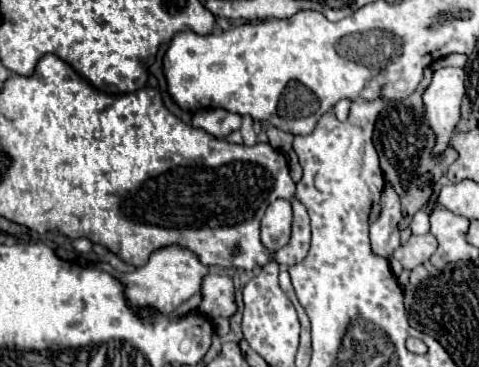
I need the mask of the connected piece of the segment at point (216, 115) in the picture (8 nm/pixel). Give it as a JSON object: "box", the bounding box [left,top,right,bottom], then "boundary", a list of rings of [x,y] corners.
{"box":[191,109,241,139],"boundary":[[[201,109],[193,115],[191,125],[207,131],[215,139],[225,139],[231,131],[241,127],[241,115],[229,113],[225,109]]]}

